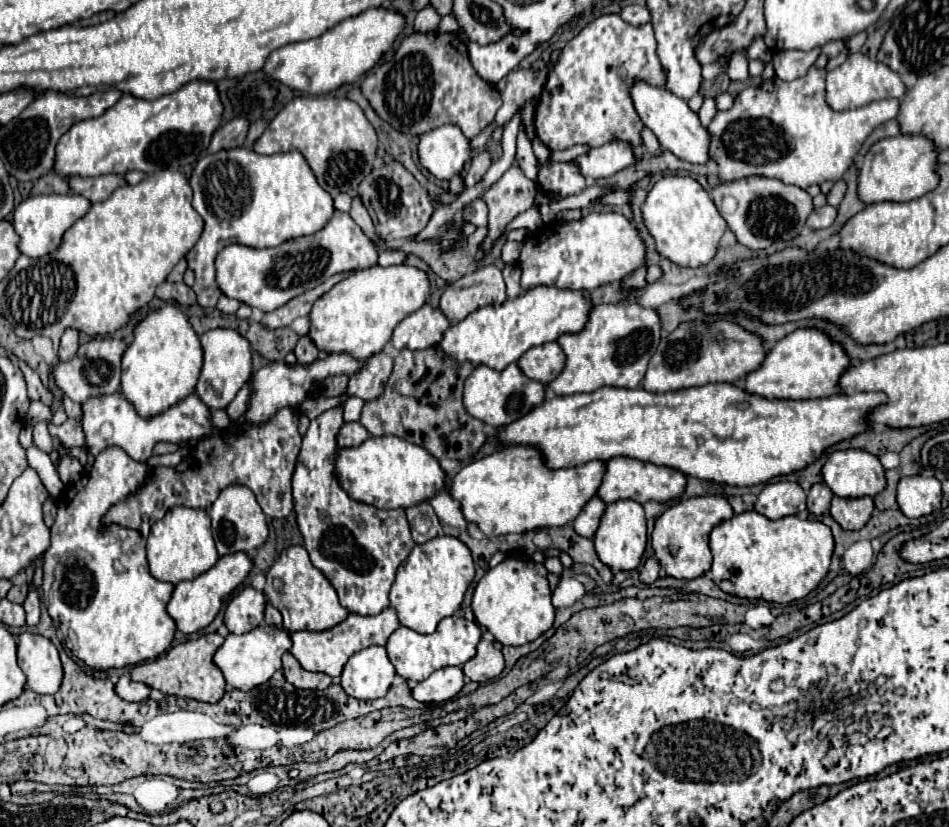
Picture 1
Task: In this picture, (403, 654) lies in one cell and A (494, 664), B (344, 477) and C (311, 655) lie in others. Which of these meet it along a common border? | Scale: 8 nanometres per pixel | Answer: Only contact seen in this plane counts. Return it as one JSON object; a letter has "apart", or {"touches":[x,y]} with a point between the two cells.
{"A":{"touches":[475,652]},"B":"apart","C":{"touches":[392,633]}}

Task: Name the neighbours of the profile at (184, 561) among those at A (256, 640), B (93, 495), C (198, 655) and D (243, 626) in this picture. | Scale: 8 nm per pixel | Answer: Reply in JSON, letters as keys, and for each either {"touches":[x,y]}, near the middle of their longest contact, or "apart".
{"A":"apart","B":{"touches":[148,565]},"C":"apart","D":"apart"}

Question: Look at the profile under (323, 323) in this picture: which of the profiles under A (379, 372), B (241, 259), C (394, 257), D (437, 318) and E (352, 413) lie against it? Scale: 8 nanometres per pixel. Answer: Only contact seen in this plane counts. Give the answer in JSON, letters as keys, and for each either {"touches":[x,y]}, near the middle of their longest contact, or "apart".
{"A":{"touches":[374,354]},"B":{"touches":[365,267]},"C":{"touches":[389,265]},"D":{"touches":[405,317]},"E":"apart"}

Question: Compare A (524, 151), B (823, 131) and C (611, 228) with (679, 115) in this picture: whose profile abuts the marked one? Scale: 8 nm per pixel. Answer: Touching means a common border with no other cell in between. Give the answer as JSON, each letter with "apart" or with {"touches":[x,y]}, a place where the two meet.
{"A":"apart","B":{"touches":[709,143]},"C":"apart"}

